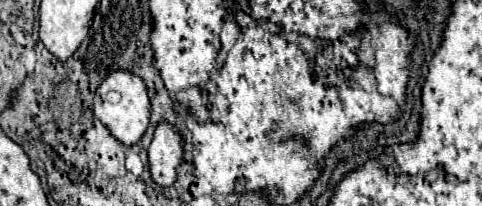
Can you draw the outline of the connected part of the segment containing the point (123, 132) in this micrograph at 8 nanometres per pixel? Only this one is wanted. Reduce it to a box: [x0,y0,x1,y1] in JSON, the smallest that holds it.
[93,70,151,146]

